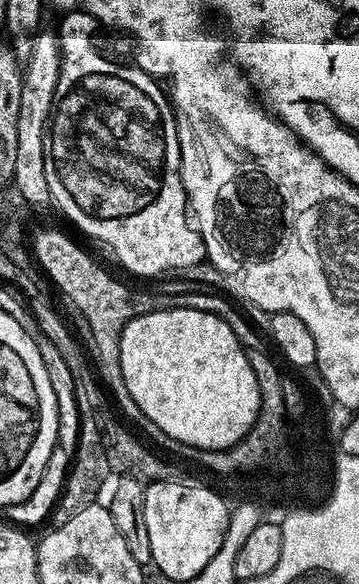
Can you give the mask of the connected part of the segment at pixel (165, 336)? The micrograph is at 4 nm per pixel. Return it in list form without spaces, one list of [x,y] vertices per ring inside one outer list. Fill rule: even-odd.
[[[180,306],[174,307],[172,310],[154,311],[131,318],[120,334],[120,363],[122,364],[122,380],[126,380],[126,392],[130,392],[134,404],[138,404],[141,415],[154,420],[154,424],[158,424],[158,428],[162,428],[162,432],[166,432],[166,436],[187,446],[193,446],[199,450],[228,450],[239,444],[252,431],[252,426],[260,414],[258,380],[254,380],[254,368],[250,368],[248,350],[239,342],[237,336],[234,336],[230,325],[209,311]]]

